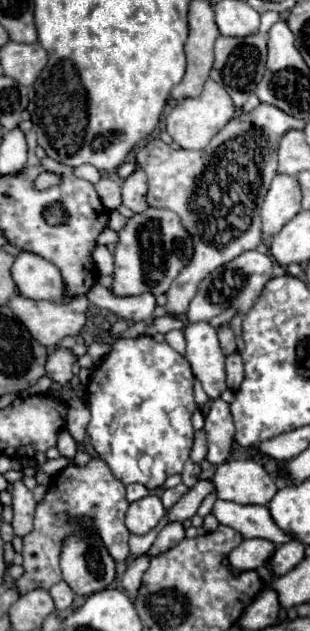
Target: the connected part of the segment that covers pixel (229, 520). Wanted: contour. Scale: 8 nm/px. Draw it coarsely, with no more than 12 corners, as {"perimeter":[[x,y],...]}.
{"perimeter":[[216,499],[212,515],[244,539],[292,539],[264,505]]}

